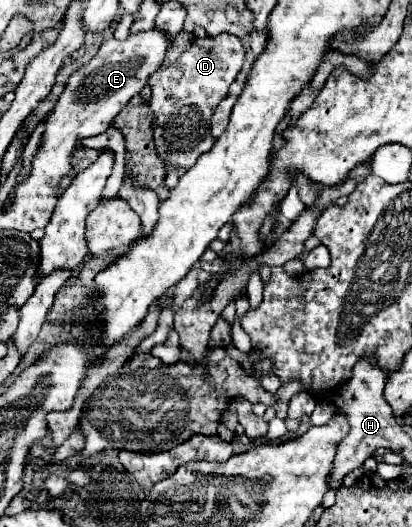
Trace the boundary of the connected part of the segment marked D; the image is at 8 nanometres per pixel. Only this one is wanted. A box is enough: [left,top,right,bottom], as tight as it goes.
[150,34,244,172]

